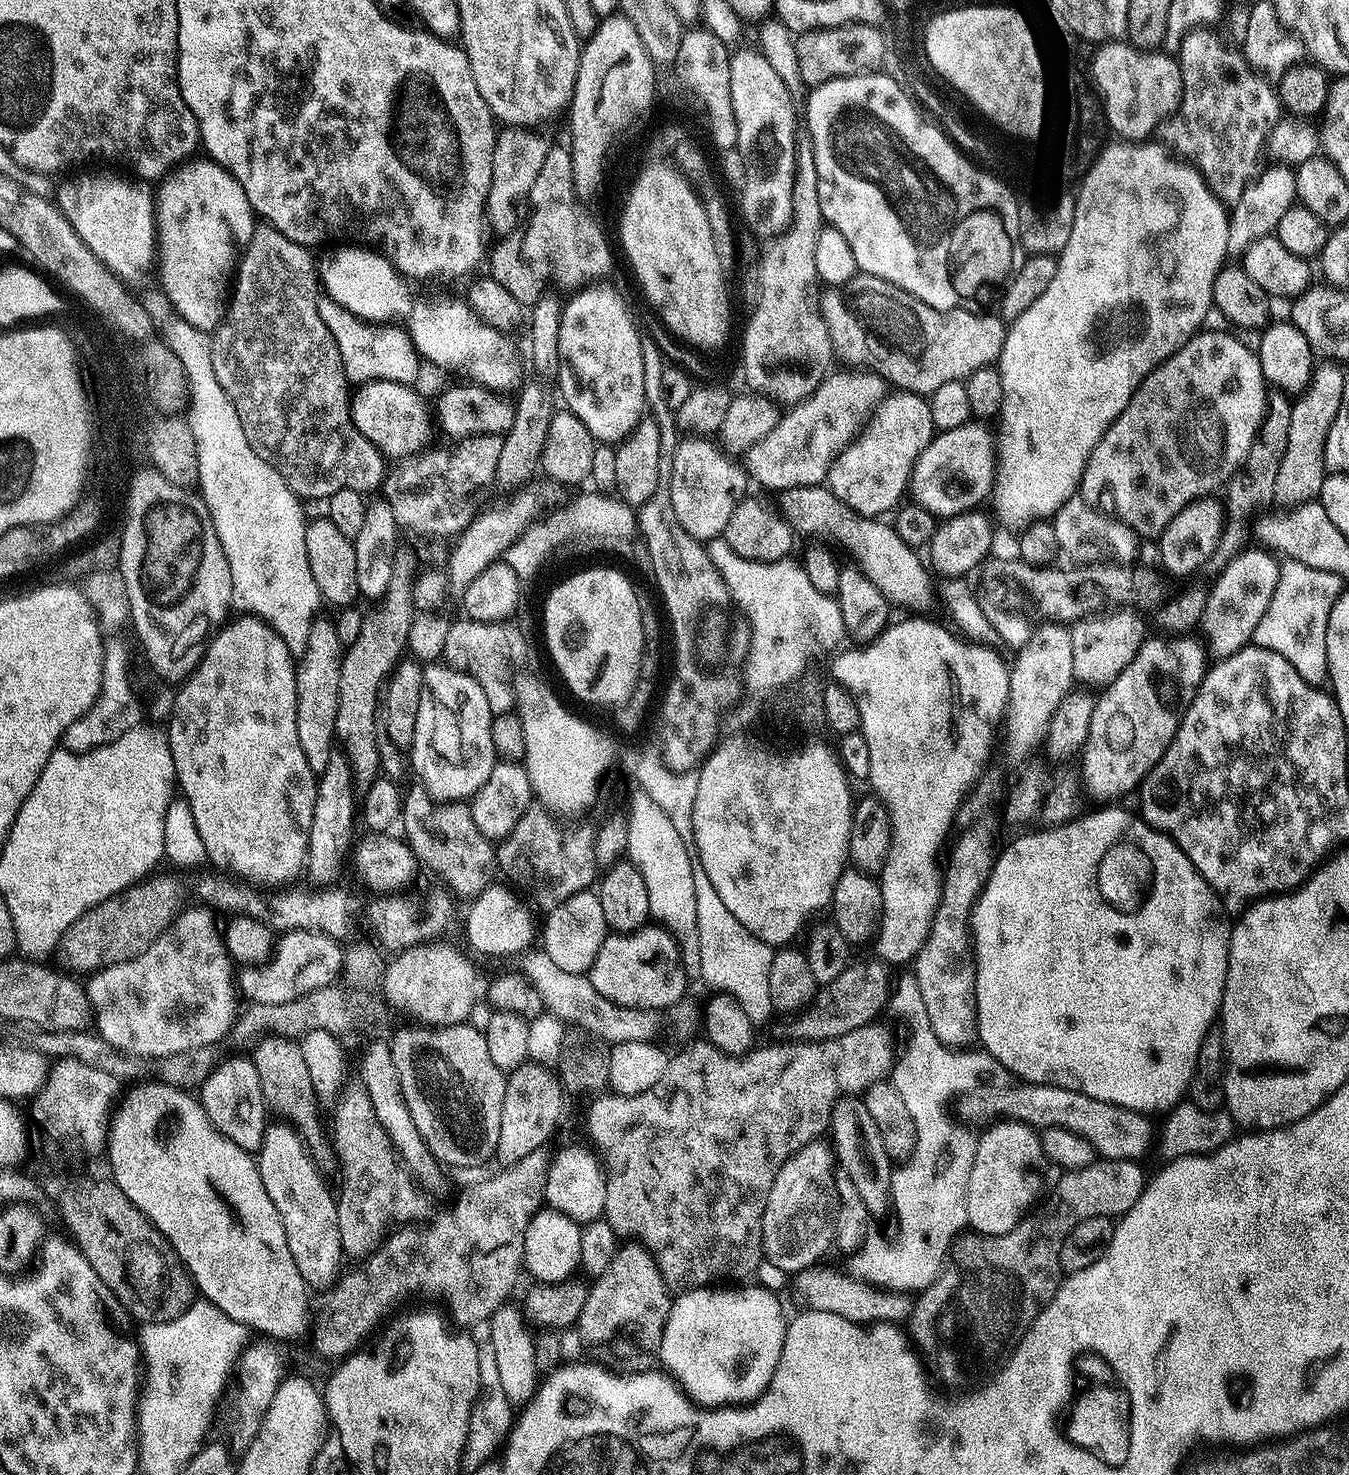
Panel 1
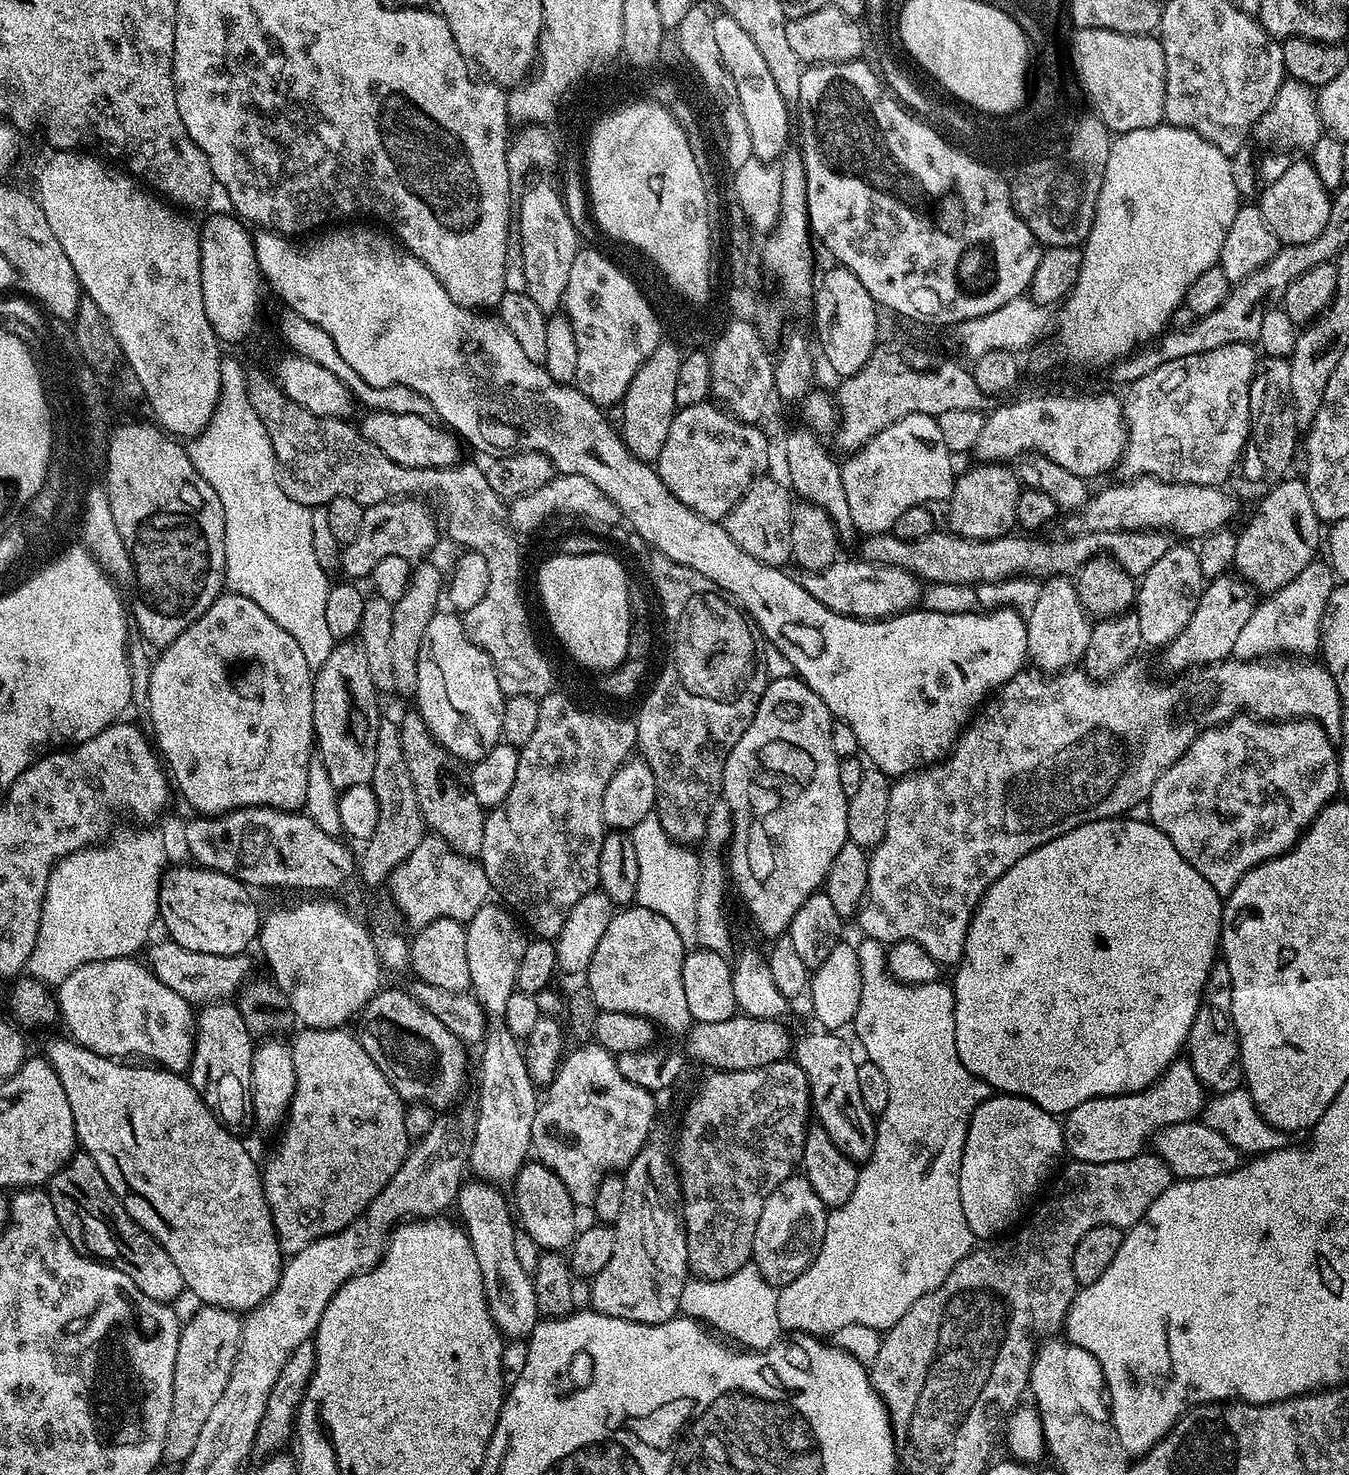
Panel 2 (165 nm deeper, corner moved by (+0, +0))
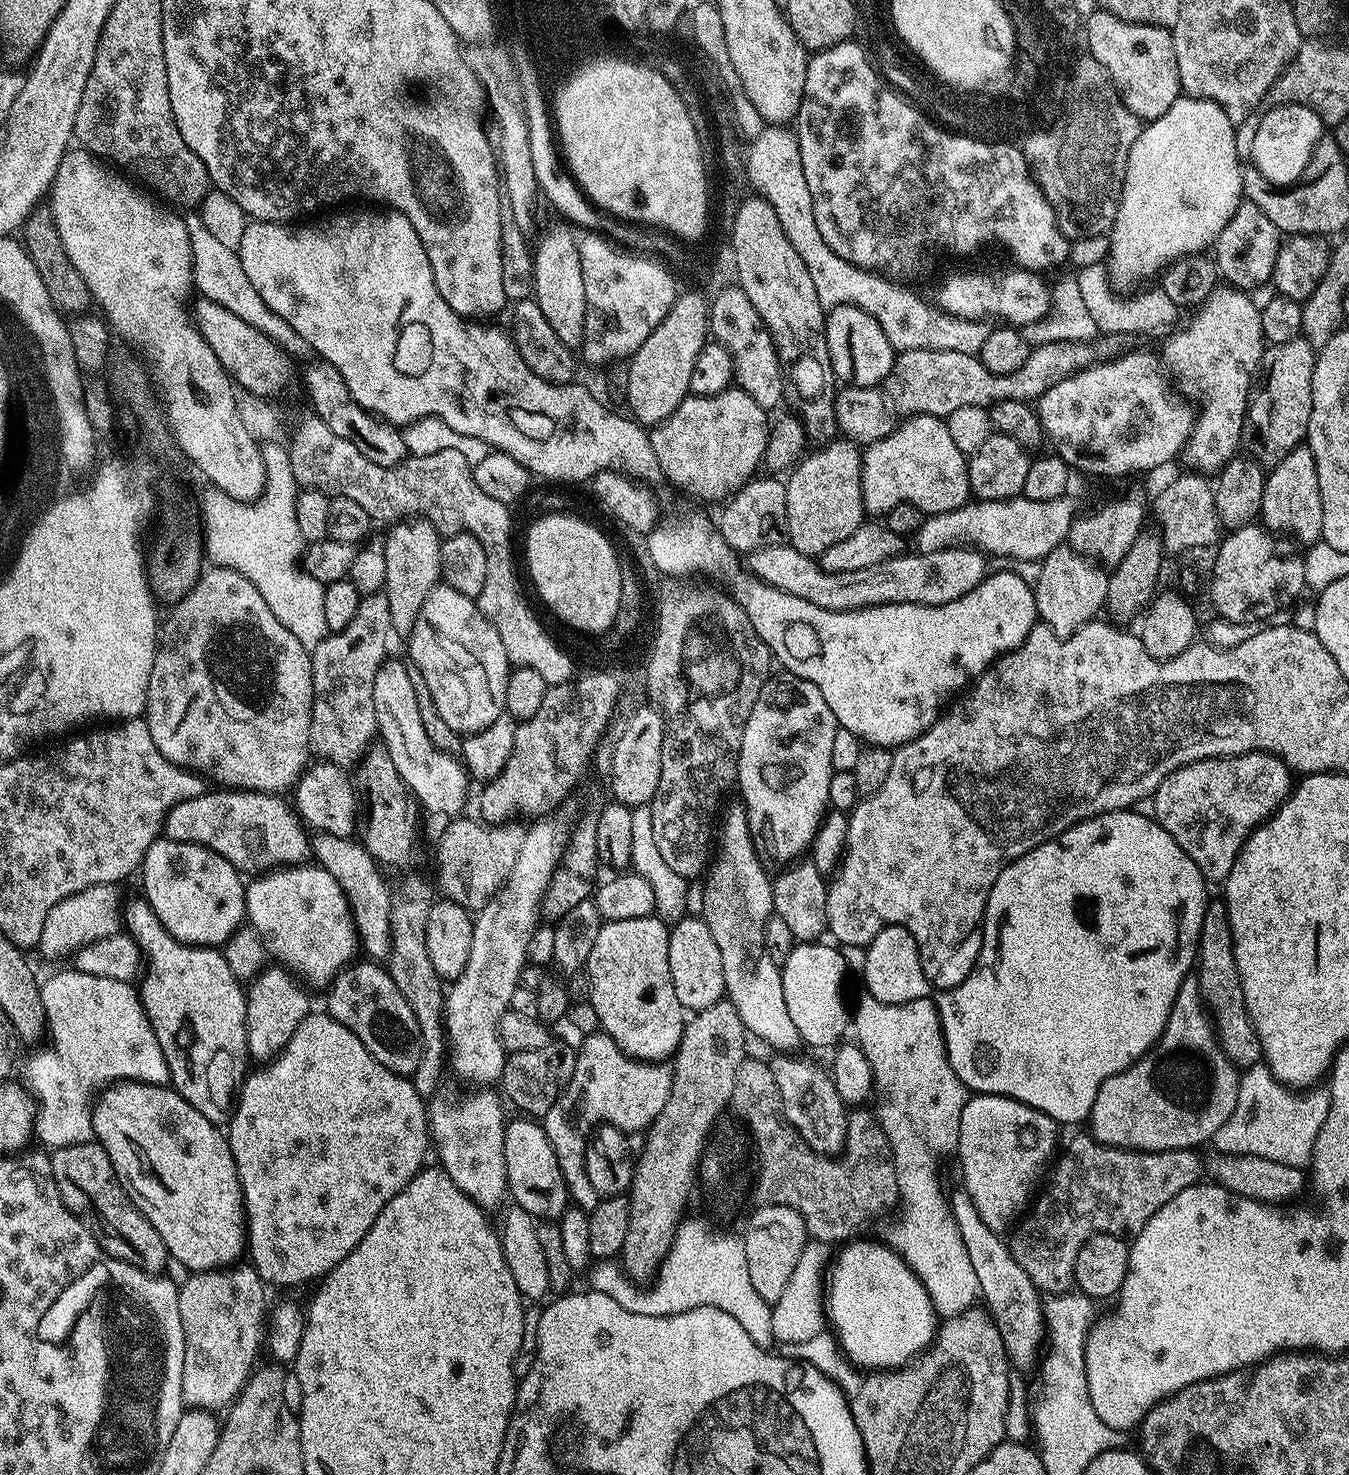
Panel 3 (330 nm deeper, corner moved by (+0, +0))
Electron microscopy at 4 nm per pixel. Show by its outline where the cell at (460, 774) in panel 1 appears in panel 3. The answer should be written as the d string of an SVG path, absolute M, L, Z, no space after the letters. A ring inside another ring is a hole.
M436 584L426 594L406 644L411 663L422 670L430 698L434 698L434 706L450 730L461 734L486 730L494 718L505 715L506 678L510 671L506 646L502 646L498 630L481 614L473 597L458 594L449 584Z

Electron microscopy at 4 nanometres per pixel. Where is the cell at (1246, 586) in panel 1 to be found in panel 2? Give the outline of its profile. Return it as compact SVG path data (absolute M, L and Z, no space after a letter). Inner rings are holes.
M1285 478L1278 486L1271 488L1255 505L1256 513L1253 514L1252 521L1238 532L1238 550L1234 554L1235 571L1260 594L1277 592L1282 586L1294 582L1294 578L1298 578L1298 574L1302 574L1302 570L1306 570L1306 566L1314 563L1317 559L1316 551L1319 548L1321 551L1322 548L1320 516L1316 513L1312 492L1307 488L1309 485L1303 479L1301 479L1302 481L1292 479Z

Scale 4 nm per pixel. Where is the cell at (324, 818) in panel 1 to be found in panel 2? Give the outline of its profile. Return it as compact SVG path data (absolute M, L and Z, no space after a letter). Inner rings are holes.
M359 642L337 643L330 658L315 669L312 693L314 748L330 774L330 782L334 782L337 790L369 783L374 774L382 704L376 701L378 693Z

